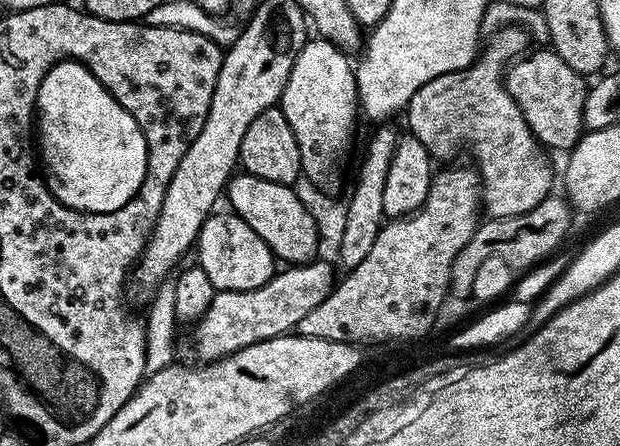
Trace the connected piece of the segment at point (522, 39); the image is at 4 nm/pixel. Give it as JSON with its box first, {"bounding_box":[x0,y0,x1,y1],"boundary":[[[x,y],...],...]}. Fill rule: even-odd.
{"bounding_box":[400,21,556,219],"boundary":[[[522,21],[503,22],[484,37],[486,56],[483,59],[478,57],[472,65],[461,63],[458,67],[432,73],[432,77],[416,84],[404,99],[406,108],[402,111],[400,127],[402,131],[406,130],[405,138],[432,157],[438,158],[439,155],[446,159],[450,151],[454,155],[471,155],[482,189],[481,206],[491,219],[528,213],[555,190],[556,172],[551,166],[548,148],[536,137],[523,108],[506,87],[507,78],[503,78],[518,62],[533,54],[533,45],[536,45],[536,40],[527,24]]]}

